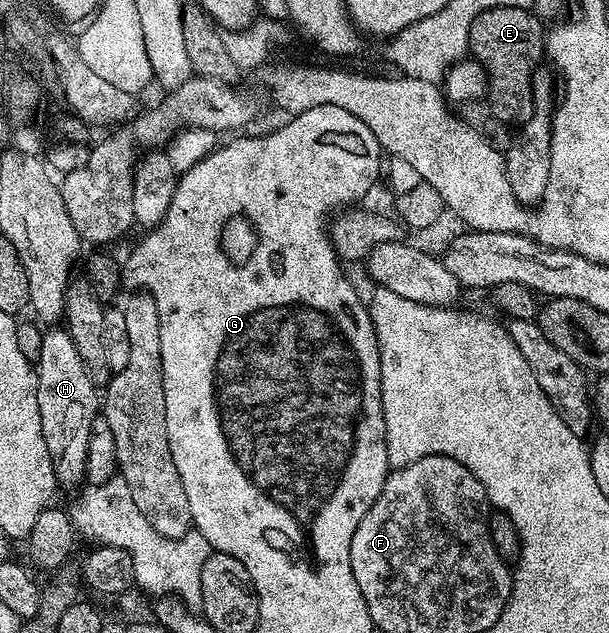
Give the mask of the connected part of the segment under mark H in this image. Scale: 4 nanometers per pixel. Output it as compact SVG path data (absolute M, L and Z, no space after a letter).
M44 330L35 376L37 405L41 409L41 433L45 437L45 445L49 445L55 482L60 488L78 488L87 473L85 461L89 453L89 429L93 429L93 421L100 414L101 395L95 392L98 391L97 385L89 377L85 361L81 361L67 330Z

